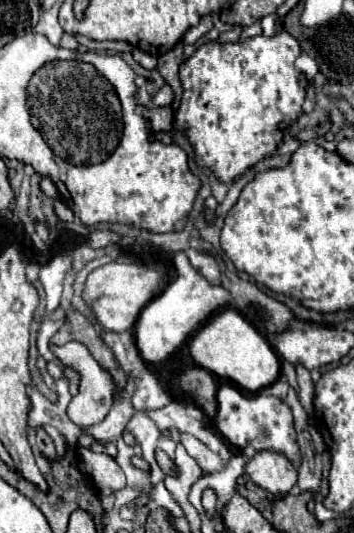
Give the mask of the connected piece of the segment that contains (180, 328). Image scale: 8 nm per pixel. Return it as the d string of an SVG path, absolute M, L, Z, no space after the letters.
M183 251L173 255L173 265L177 269L177 279L143 307L135 325L135 345L147 363L165 361L183 341L187 341L189 335L197 331L205 319L209 319L215 309L229 303L229 293L223 287L211 285L197 269L193 269Z

